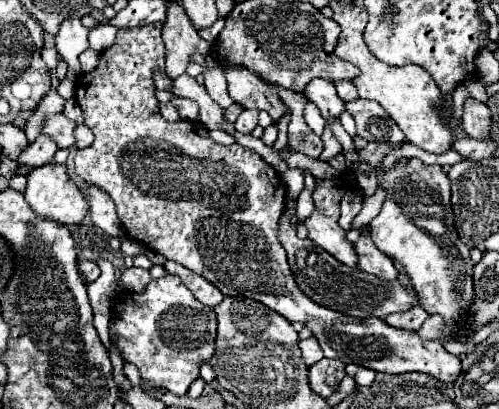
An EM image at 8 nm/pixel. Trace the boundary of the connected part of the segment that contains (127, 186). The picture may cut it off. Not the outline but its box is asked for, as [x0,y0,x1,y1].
[74,23,462,383]

